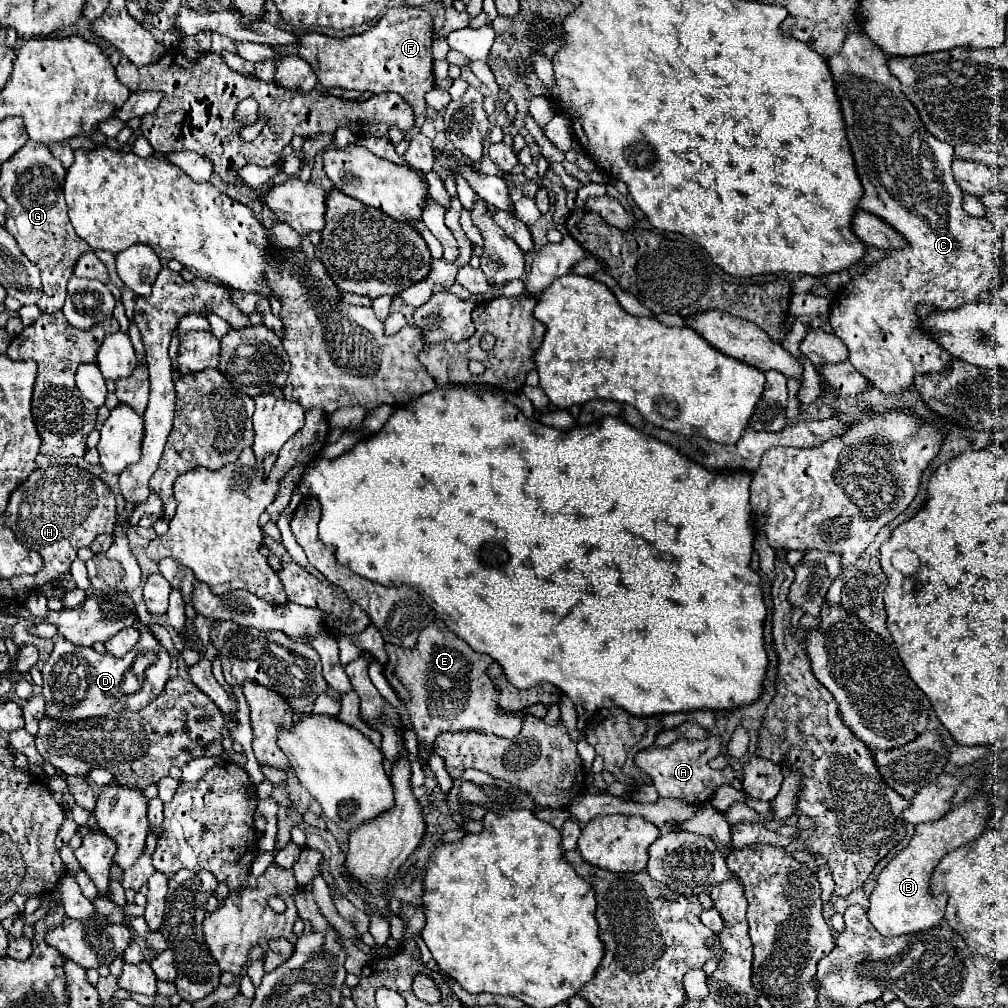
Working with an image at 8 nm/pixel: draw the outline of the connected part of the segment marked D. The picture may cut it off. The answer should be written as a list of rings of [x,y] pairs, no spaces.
[[[137,624],[137,630],[139,642],[121,658],[107,652],[99,654],[93,648],[79,648],[69,644],[69,640],[57,638],[51,656],[41,668],[47,716],[57,720],[79,720],[121,710],[141,710],[151,704],[165,690],[171,656],[145,624]]]

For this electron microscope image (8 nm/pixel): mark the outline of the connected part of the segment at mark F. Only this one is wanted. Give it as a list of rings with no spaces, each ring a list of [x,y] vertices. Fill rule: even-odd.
[[[415,6],[391,8],[369,32],[349,38],[329,38],[323,34],[303,34],[297,44],[271,46],[277,56],[299,56],[307,60],[319,82],[327,88],[369,90],[373,94],[395,92],[407,100],[415,112],[415,128],[425,122],[425,94],[433,88],[433,22],[431,14]]]

